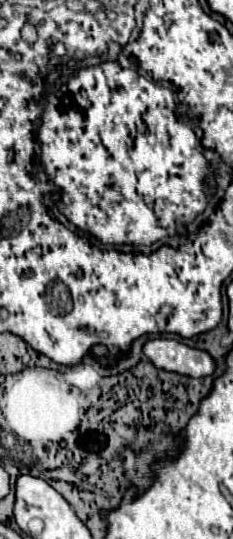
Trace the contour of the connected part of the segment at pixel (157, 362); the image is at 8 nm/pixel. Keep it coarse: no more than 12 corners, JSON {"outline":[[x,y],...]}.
{"outline":[[178,340],[142,346],[158,370],[202,378],[214,360]]}

